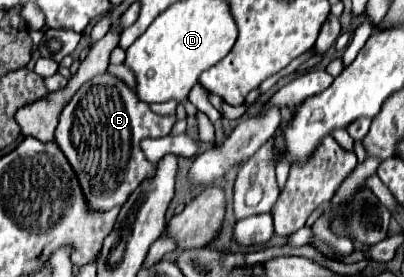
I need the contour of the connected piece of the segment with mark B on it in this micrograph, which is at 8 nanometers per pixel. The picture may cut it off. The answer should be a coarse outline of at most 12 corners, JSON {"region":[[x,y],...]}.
{"region":[[112,74],[88,80],[54,142],[88,208],[122,206],[156,164],[140,142],[168,136]]}

